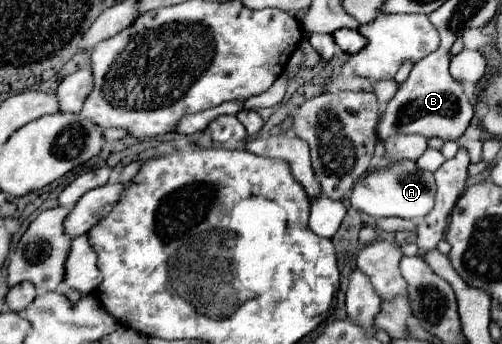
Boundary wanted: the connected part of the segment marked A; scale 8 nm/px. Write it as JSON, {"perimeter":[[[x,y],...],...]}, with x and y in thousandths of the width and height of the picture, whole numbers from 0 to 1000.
{"perimeter":[[[783,468],[763,491],[731,503],[719,526],[703,538],[695,590],[703,608],[739,625],[739,631],[807,631],[835,637],[863,608],[867,578],[867,526],[863,503],[835,491],[827,468]]]}

